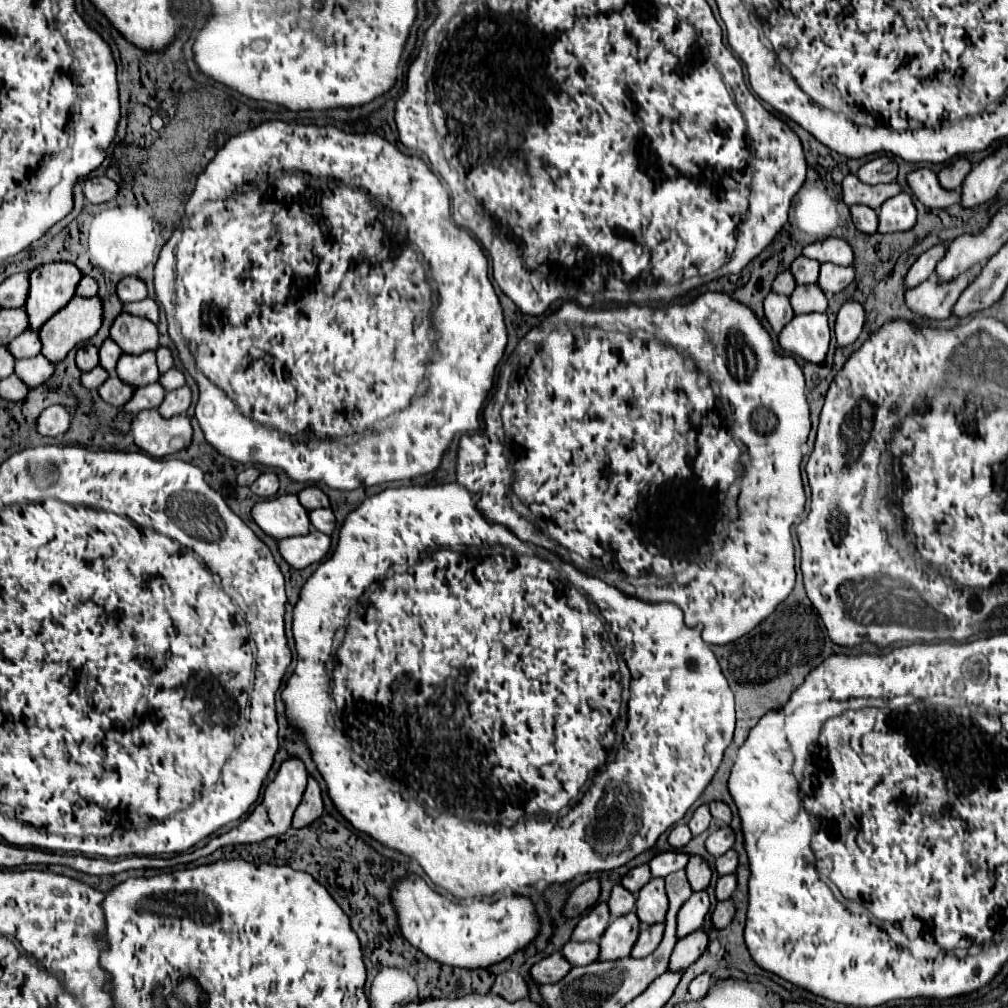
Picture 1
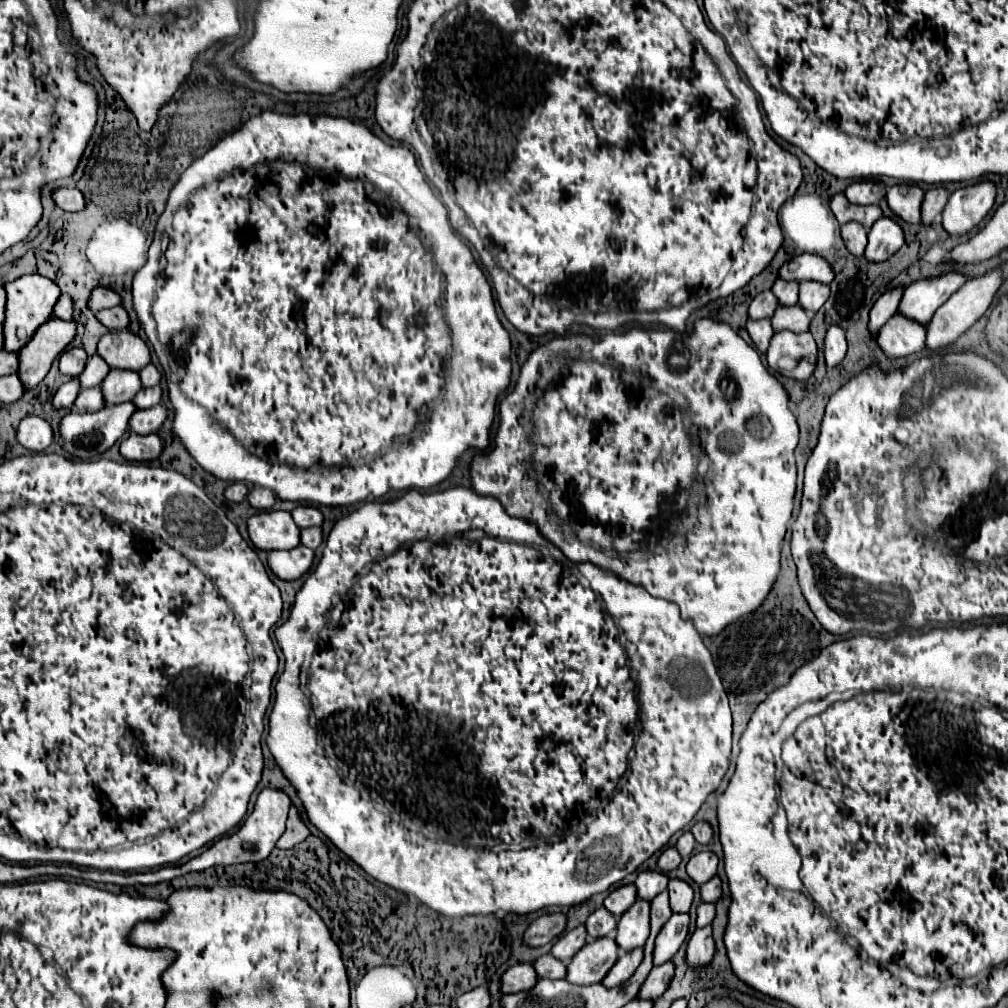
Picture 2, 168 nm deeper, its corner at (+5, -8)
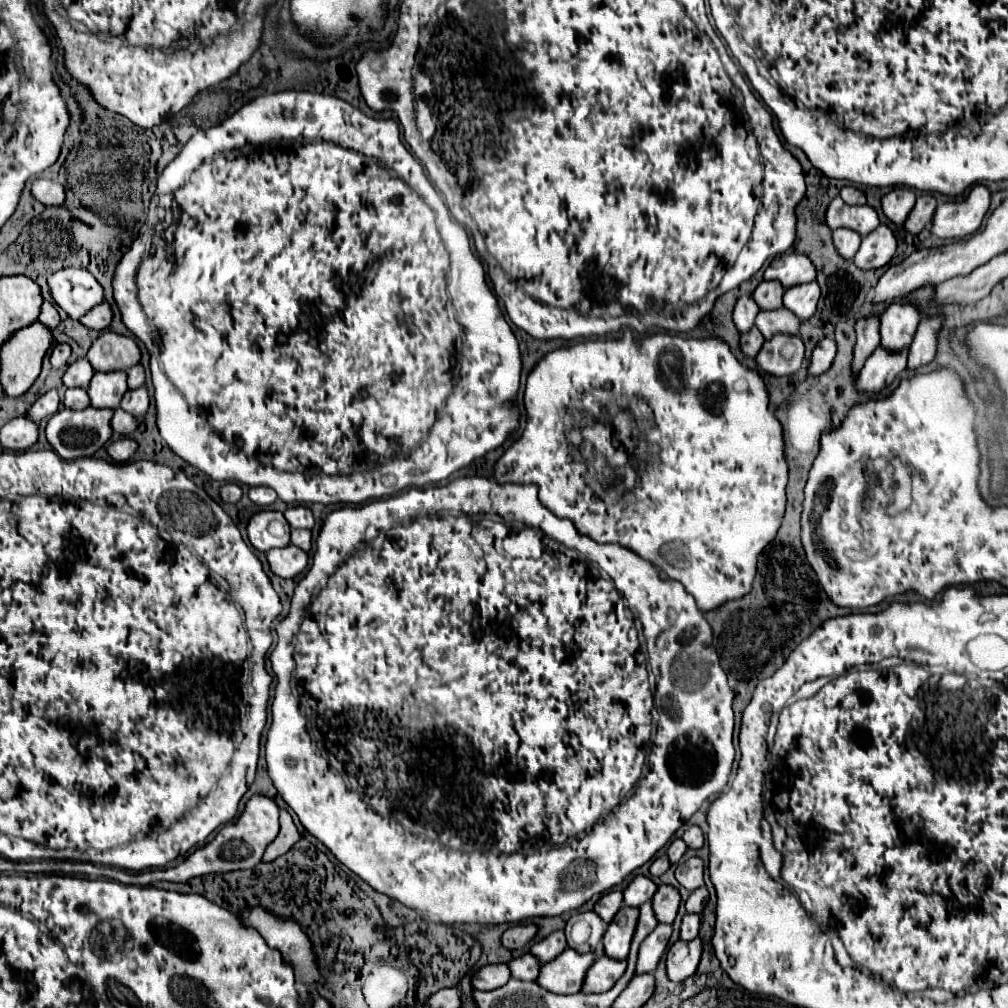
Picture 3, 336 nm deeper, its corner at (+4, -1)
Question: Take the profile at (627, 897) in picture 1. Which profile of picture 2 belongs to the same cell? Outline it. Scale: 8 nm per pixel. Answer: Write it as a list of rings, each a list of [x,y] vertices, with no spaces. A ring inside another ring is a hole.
[[[604,907],[596,909],[584,923],[588,939],[612,937],[616,933],[616,923],[618,923],[616,915],[608,915],[608,911],[604,911]]]

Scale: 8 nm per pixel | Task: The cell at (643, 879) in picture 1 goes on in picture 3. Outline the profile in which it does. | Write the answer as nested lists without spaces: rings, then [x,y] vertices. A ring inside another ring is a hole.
[[[613,890],[609,894],[605,894],[597,904],[595,904],[595,912],[605,920],[605,922],[611,922],[613,916],[617,914],[617,910],[623,906],[623,892],[619,890]]]

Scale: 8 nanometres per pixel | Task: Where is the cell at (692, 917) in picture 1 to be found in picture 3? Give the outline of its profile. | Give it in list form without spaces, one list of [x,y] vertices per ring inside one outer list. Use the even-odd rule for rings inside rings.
[[[659,924],[641,944],[639,948],[639,960],[637,960],[637,974],[653,972],[661,960],[661,956],[667,950],[669,938],[673,934],[671,924]]]

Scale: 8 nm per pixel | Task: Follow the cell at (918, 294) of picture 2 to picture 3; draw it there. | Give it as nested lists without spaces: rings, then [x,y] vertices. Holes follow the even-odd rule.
[[[891,302],[881,314],[881,346],[901,350],[911,344],[921,322],[921,310],[915,302]]]

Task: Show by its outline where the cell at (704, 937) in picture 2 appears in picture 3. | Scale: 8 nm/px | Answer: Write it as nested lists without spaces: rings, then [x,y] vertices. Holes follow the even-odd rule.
[[[701,938],[693,940],[677,940],[667,952],[667,974],[673,982],[683,982],[685,978],[697,972],[697,964],[701,962],[703,944]]]

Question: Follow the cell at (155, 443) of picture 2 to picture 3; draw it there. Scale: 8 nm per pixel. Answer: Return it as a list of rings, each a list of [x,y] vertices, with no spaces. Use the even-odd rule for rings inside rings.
[[[119,436],[119,438],[115,438],[115,440],[107,446],[107,452],[109,452],[109,456],[111,456],[113,460],[125,462],[125,460],[129,460],[129,458],[137,452],[137,448],[139,448],[139,444],[137,444],[133,438]]]

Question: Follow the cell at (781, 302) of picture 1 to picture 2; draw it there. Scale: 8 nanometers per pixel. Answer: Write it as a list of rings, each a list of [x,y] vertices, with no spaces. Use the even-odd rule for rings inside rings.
[[[760,319],[760,321],[756,321],[756,323],[748,323],[748,325],[746,325],[746,331],[748,331],[752,343],[756,345],[756,349],[758,349],[760,353],[766,353],[768,345],[770,345],[770,339],[772,339],[772,335],[774,335],[772,325],[768,323],[768,319]]]

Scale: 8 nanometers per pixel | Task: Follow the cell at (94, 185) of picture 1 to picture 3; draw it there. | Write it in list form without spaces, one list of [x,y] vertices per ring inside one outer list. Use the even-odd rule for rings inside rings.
[[[35,180],[31,190],[45,206],[61,206],[65,202],[65,186],[55,180]]]

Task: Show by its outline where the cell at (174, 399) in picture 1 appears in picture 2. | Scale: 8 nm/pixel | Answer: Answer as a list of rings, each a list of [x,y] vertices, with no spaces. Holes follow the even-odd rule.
[[[162,405],[144,409],[144,411],[134,411],[134,415],[128,421],[128,429],[138,435],[156,433],[160,429],[160,425],[164,423],[164,419],[166,419],[166,409]]]

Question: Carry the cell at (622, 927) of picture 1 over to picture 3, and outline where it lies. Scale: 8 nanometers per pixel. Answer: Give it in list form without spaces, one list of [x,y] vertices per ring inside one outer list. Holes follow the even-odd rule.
[[[565,948],[561,956],[541,966],[537,982],[555,994],[575,994],[581,990],[581,984],[585,982],[585,972],[595,958],[595,952],[579,954],[573,952],[573,948]]]

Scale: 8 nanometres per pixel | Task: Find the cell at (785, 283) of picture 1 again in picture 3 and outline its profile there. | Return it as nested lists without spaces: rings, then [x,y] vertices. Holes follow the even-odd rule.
[[[751,294],[741,296],[735,304],[735,310],[733,310],[733,322],[735,322],[737,330],[747,332],[755,324],[757,312],[759,312],[759,308],[757,308],[757,302],[753,300],[753,296]]]

